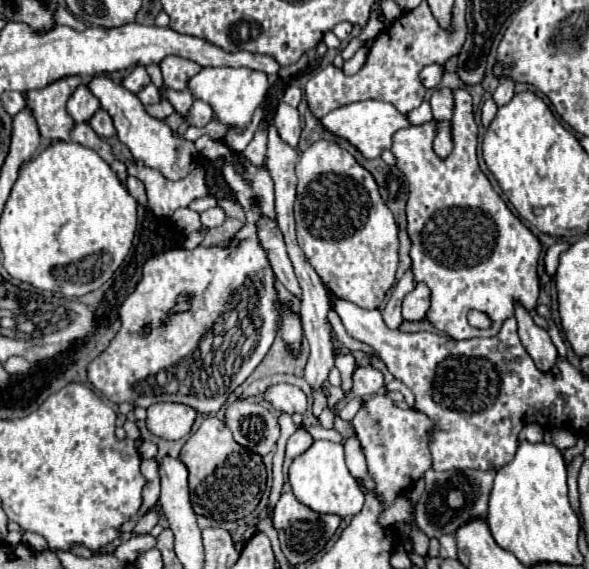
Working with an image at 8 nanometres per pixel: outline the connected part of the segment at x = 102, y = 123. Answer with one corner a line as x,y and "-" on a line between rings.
102,108
88,120
88,124
90,124
92,130
94,130
98,136
102,136
102,138
108,138
108,136
112,136
112,134
116,132
110,114
108,114
106,110
102,110

